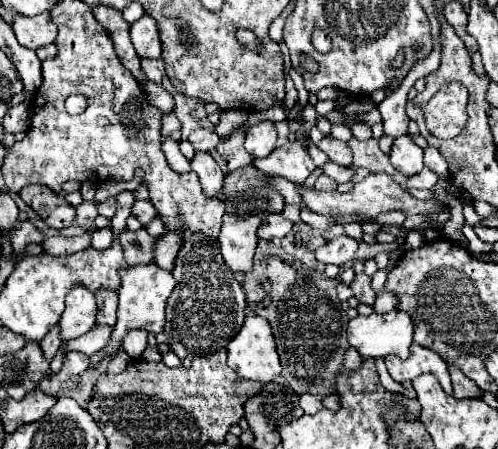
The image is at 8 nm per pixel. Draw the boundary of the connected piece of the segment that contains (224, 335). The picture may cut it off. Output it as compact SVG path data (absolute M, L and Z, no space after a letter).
M182 231L182 247L176 255L172 275L176 287L166 303L166 327L156 335L158 345L166 343L180 359L194 359L224 349L244 323L246 297L240 281L226 267L212 237L198 231Z

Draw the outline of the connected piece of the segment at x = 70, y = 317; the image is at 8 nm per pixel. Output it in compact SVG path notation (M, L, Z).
M78 283L66 295L66 309L60 319L62 339L74 339L90 331L96 323L96 297L94 293Z

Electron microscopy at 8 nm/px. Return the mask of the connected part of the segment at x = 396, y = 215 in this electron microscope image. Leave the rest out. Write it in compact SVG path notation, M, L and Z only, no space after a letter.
M390 211L381 213L375 217L370 217L376 224L388 224L388 225L399 225L401 226L405 221L406 217L401 211Z

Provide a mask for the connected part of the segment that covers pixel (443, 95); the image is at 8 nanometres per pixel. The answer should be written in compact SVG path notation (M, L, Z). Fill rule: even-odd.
M457 81L443 86L424 107L426 125L432 135L452 139L466 123L466 87Z

